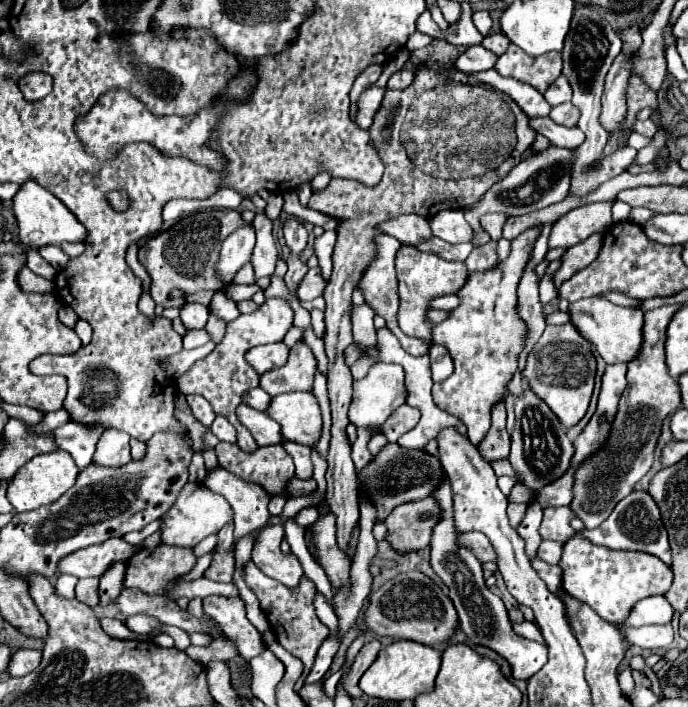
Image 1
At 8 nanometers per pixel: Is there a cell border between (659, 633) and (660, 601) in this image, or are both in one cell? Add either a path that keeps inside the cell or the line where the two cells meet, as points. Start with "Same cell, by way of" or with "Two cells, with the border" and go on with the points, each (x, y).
Two cells, with the border (625, 631), (630, 628), (641, 628), (642, 626), (647, 626), (650, 624), (670, 623)

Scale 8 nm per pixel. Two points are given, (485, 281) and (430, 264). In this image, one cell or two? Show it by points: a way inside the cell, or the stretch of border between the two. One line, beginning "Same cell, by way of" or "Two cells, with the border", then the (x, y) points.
Two cells, with the border (457, 295), (457, 293), (462, 289), (462, 286), (464, 286), (464, 284), (466, 283), (466, 280), (468, 279), (469, 275)

